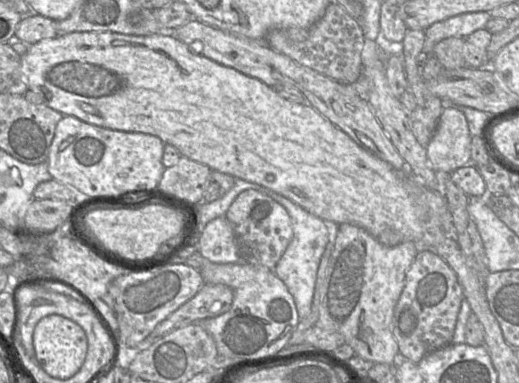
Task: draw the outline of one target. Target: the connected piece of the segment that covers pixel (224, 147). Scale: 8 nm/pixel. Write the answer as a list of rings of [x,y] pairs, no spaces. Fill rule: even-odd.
[[[109,31],[59,34],[55,38],[43,39],[30,45],[27,52],[21,55],[21,73],[27,89],[37,93],[42,97],[42,103],[64,116],[74,116],[85,123],[107,129],[139,132],[159,137],[164,144],[173,145],[181,156],[205,164],[211,170],[228,174],[235,179],[242,179],[266,187],[288,198],[325,222],[357,225],[385,246],[393,247],[405,242],[414,242],[421,248],[432,250],[434,243],[437,243],[436,235],[453,236],[452,216],[447,200],[440,190],[426,187],[410,172],[398,173],[389,163],[361,148],[311,105],[295,103],[281,97],[272,87],[262,81],[192,52],[184,42],[174,36],[159,34],[136,36]]]

